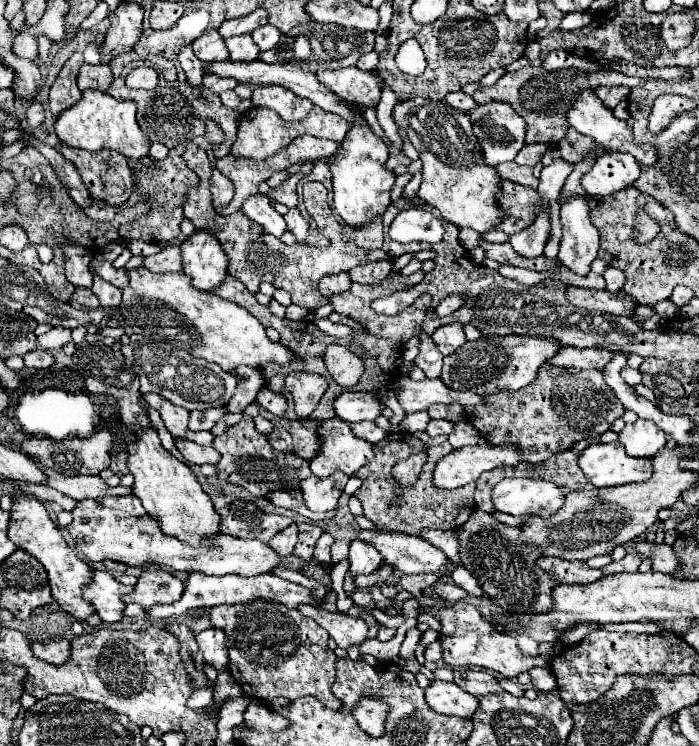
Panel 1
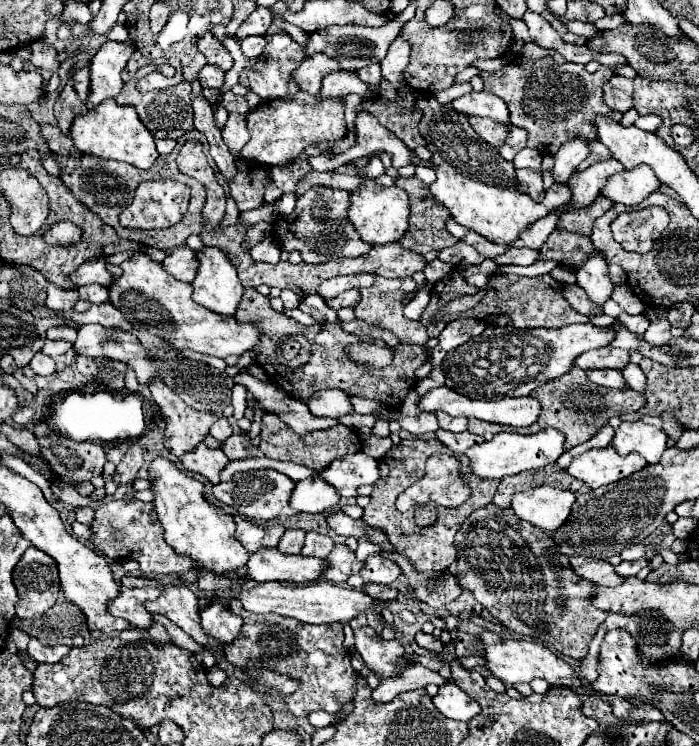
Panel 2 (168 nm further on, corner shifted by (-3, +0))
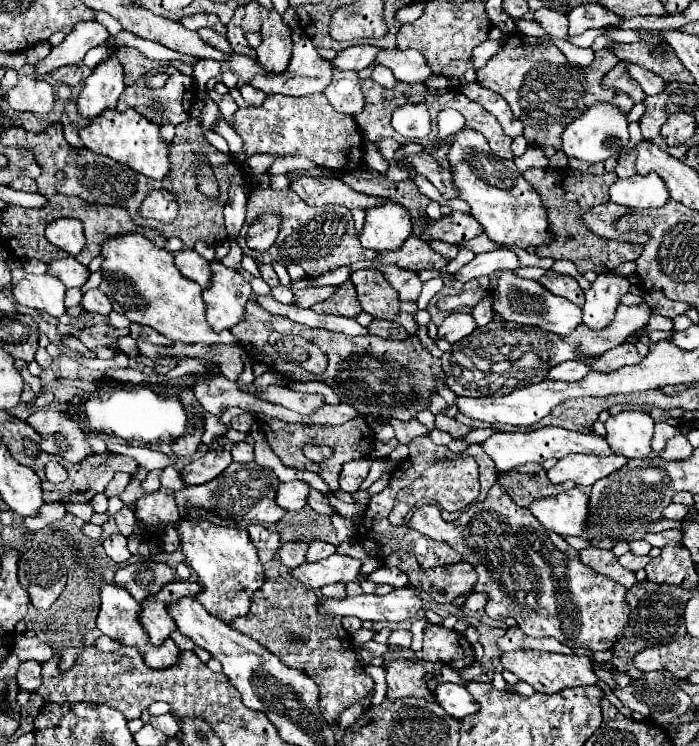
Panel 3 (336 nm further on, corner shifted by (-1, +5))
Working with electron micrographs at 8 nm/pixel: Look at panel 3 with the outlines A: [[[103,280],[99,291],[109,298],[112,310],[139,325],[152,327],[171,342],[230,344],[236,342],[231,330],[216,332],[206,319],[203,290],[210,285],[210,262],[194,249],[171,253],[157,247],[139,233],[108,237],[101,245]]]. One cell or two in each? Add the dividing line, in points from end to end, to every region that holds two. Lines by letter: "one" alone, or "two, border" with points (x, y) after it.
A: two, border (174, 254), (173, 258), (176, 268), (186, 278), (195, 281), (204, 289)

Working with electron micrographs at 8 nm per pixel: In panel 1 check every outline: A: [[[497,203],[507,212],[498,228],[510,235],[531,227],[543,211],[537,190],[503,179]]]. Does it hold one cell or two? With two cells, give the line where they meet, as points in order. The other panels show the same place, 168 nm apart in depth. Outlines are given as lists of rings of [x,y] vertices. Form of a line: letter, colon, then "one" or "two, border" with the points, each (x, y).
A: one

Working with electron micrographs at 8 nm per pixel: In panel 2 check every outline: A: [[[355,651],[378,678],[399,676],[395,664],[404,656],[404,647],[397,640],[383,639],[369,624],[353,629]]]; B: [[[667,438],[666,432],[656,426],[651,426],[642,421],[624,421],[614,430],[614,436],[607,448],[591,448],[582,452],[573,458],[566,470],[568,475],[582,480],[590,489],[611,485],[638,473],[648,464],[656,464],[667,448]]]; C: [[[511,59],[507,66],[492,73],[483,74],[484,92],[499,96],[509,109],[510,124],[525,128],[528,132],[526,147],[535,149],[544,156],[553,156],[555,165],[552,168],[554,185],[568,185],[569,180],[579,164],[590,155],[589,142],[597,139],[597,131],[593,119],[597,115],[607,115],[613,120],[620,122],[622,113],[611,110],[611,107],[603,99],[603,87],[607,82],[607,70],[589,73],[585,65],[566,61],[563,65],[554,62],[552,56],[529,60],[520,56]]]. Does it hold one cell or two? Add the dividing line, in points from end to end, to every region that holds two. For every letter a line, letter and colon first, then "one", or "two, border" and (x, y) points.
A: one
B: two, border (609, 446), (620, 454), (638, 453), (648, 463)
C: two, border (588, 142), (580, 137), (569, 139), (552, 155)

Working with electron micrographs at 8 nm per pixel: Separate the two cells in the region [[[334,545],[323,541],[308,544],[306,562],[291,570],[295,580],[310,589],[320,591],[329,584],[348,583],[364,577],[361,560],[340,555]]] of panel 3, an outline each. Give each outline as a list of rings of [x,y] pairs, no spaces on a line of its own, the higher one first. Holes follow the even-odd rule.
[[[311,541],[308,544],[308,551],[306,554],[306,562],[315,563],[317,561],[322,561],[322,559],[327,559],[334,553],[337,549],[334,545],[330,545],[330,543],[326,543],[323,541]]]
[[[334,555],[315,563],[305,562],[300,567],[291,570],[295,580],[300,581],[310,589],[320,591],[329,584],[348,583],[364,577],[361,573],[361,560],[340,555]]]

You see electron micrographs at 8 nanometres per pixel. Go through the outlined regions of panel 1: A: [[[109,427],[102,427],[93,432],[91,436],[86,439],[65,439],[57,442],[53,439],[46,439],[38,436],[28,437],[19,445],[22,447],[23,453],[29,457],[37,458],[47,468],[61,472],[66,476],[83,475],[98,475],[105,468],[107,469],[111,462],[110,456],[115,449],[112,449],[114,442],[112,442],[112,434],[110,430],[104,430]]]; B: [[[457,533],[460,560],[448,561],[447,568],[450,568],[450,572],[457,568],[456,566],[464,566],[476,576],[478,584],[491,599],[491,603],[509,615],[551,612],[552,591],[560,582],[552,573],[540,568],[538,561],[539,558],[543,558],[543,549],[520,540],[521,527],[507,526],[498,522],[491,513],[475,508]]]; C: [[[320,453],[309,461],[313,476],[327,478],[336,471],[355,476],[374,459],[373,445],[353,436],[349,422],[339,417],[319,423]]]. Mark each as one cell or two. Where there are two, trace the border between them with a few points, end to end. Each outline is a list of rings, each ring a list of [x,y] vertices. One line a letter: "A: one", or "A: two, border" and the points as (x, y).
A: one
B: one
C: one

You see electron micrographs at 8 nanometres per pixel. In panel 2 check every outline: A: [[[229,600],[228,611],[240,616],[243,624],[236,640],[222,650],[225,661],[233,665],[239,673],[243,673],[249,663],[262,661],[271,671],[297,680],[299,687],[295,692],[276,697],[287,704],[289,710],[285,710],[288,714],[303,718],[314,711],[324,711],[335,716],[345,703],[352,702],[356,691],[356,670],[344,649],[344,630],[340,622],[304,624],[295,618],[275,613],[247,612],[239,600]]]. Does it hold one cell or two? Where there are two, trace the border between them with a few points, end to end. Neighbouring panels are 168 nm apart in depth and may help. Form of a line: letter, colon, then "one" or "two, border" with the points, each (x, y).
A: one

